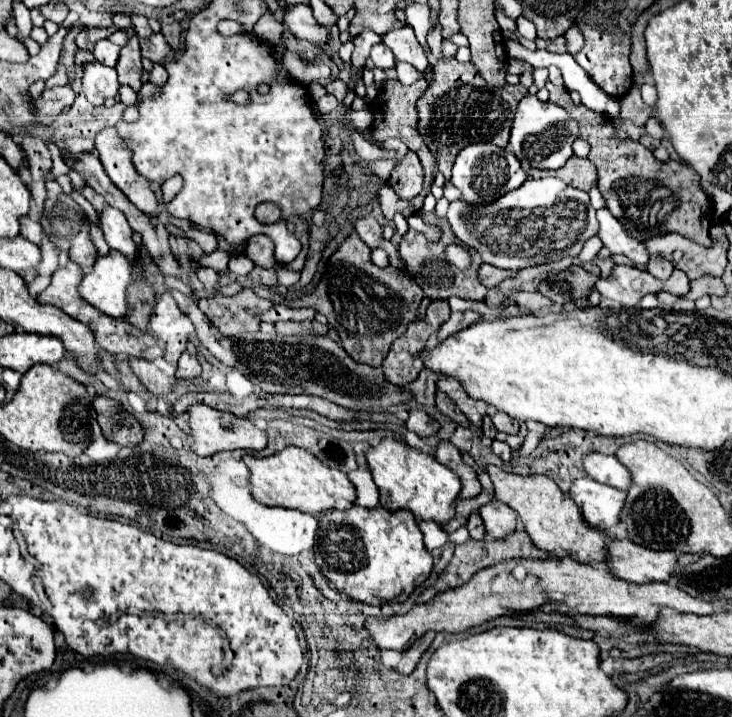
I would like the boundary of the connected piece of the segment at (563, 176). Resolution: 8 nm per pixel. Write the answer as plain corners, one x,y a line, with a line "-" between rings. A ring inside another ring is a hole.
571,157
569,163
557,171
531,171
533,177
559,177
561,181
565,181
567,185
573,185
575,189
583,189
589,191
595,183
597,183
597,169
593,167
593,163
589,159
581,159
581,157

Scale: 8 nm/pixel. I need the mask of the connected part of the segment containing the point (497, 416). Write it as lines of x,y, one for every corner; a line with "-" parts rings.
501,411
493,413
493,425
497,427
497,431
509,433
509,435
513,435
513,433
519,431
519,423
517,423
513,417
509,417
509,415
501,413

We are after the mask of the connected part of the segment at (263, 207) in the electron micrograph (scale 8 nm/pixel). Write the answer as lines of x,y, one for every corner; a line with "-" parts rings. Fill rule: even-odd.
264,202
258,205
255,210
256,219
264,224
273,224
276,222
276,211
280,211
279,208
274,208
268,211
268,205
274,204
272,202

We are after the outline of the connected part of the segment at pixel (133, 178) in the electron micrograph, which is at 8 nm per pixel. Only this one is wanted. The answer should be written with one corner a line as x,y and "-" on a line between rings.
107,127
97,135
97,153
109,179
125,193
125,197
143,213
153,215
157,209
157,197
151,191
149,181
135,171
129,147
121,137
117,139
115,127

